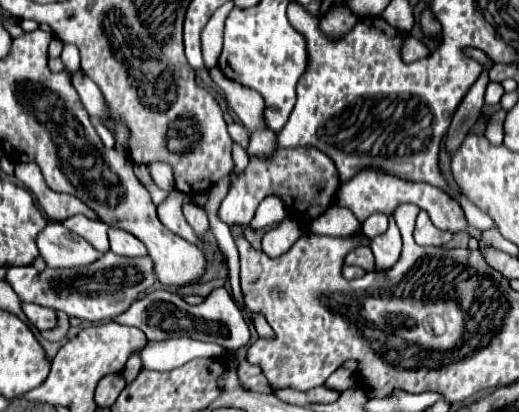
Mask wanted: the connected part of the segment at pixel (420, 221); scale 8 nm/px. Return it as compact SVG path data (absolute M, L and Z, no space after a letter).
M426 211L418 213L414 237L416 237L418 245L432 245L432 247L444 247L448 241L452 241L452 233L440 231L438 227L434 227L434 223L430 221Z

